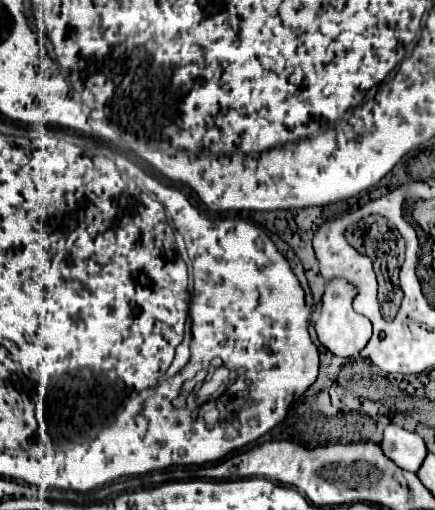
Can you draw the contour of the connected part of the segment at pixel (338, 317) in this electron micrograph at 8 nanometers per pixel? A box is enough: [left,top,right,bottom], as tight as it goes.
[316,279,372,357]

